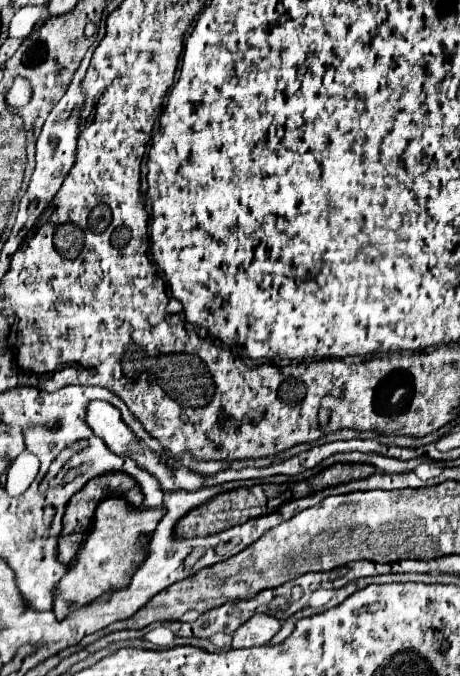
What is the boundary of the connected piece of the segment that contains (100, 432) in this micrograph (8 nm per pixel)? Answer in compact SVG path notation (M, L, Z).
M90 402L86 422L112 452L130 456L138 462L138 438L130 428L126 428L120 410L108 402Z

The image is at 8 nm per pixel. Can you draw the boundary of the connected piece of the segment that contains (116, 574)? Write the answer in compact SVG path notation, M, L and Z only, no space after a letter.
M110 496L108 500L102 500L96 508L94 514L94 526L84 542L84 546L78 552L76 562L72 562L68 566L66 576L60 580L60 584L54 590L54 614L58 620L64 620L70 612L74 612L76 608L82 608L84 604L92 604L92 600L98 600L100 596L126 588L130 584L132 572L144 562L148 546L140 544L140 538L144 542L150 540L150 534L156 530L156 524L162 520L162 516L166 514L166 508L128 508L128 504L124 504L124 500L120 500L120 496Z

